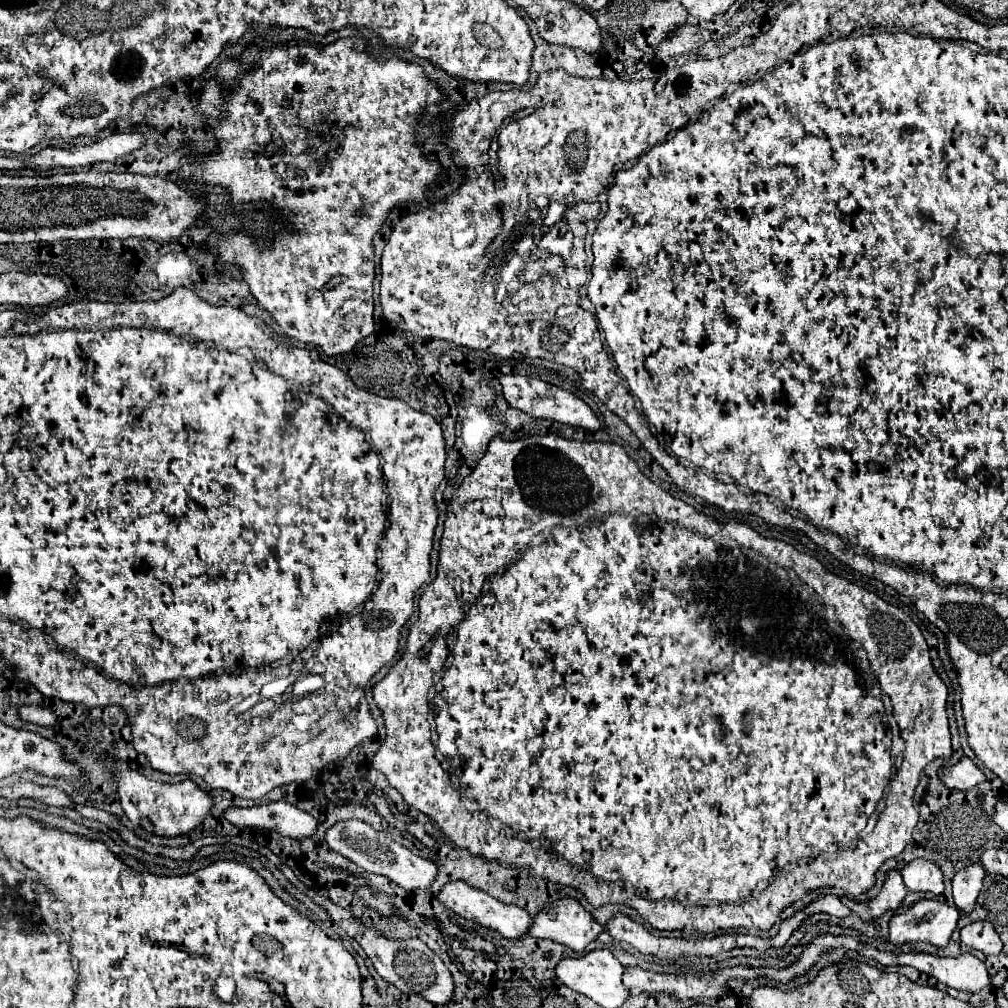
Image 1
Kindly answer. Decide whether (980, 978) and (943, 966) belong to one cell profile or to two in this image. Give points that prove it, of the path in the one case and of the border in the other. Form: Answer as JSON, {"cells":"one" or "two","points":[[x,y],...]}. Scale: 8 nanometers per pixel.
{"cells":"one","points":[[962,970]]}

